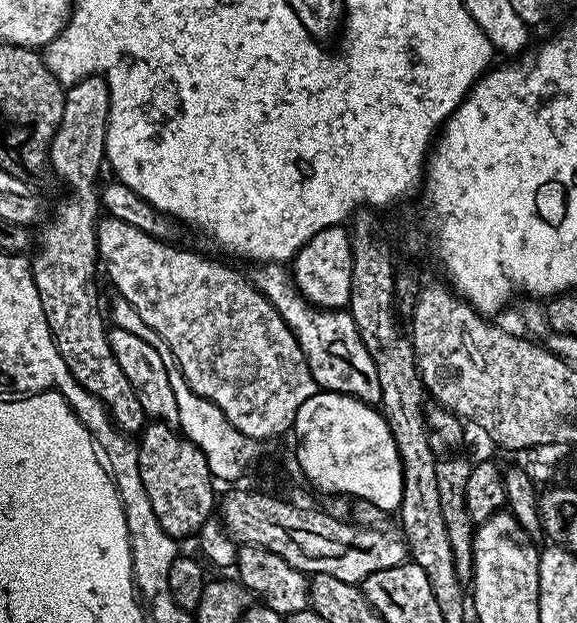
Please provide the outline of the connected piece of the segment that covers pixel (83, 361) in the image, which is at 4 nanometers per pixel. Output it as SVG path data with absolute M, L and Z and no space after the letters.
M101 75L85 77L69 86L65 95L64 115L50 141L48 165L51 170L54 168L55 175L67 185L67 189L54 209L54 218L36 233L30 273L34 276L50 334L54 336L56 347L76 383L100 399L110 420L123 433L138 435L146 428L148 418L144 407L140 407L140 399L136 399L136 391L132 391L132 383L128 383L124 371L120 371L120 363L116 363L116 355L112 355L108 325L106 321L106 325L102 322L98 285L94 282L94 268L100 265L96 239L100 193L96 186L99 184L98 172L102 165L104 169L106 161L110 114L108 83Z

